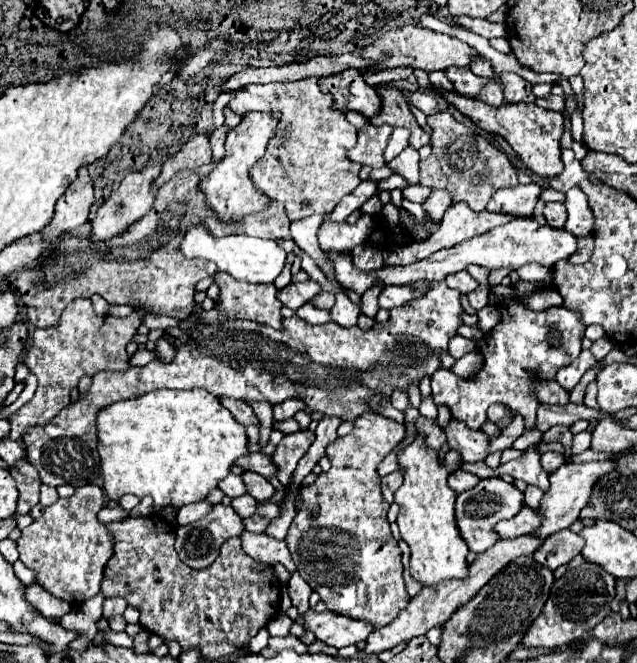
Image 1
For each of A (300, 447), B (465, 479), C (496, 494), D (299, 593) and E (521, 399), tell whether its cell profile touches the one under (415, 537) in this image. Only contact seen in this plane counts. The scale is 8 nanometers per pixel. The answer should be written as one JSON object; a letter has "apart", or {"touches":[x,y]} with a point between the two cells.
{"A":"apart","B":{"touches":[449,485]},"C":{"touches":[457,525]},"D":"apart","E":"apart"}

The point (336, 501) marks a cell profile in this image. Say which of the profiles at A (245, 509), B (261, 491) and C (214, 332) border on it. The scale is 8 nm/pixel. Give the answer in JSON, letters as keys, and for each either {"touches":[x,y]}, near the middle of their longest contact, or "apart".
{"A":"apart","B":"apart","C":{"touches":[363,413]}}

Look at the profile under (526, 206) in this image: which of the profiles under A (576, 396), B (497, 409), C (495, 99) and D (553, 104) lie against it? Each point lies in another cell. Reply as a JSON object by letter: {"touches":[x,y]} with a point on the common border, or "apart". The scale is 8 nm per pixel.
{"A":"apart","B":"apart","C":"apart","D":"apart"}

